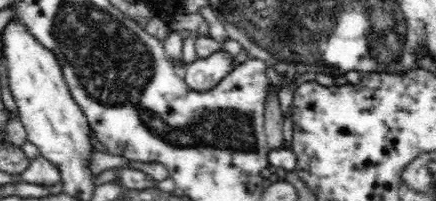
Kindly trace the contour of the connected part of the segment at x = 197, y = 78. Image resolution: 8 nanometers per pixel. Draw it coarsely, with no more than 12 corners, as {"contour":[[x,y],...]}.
{"contour":[[220,50],[186,64],[192,90],[212,90],[235,67]]}

